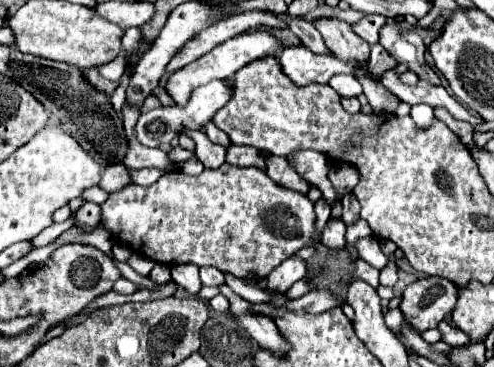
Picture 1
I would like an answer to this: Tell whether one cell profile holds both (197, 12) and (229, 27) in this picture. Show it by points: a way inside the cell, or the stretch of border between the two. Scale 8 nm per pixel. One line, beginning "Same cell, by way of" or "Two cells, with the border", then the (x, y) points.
Two cells, with the border (167, 74), (166, 68), (173, 55), (189, 39), (193, 39), (199, 31), (220, 21), (222, 16)

